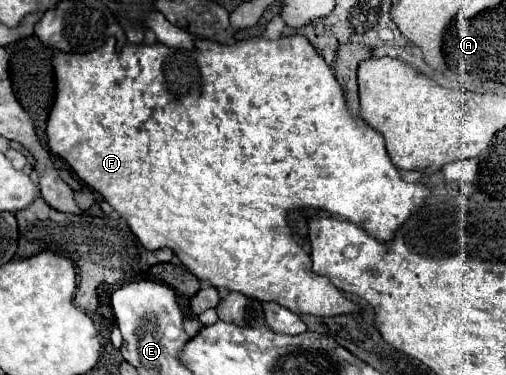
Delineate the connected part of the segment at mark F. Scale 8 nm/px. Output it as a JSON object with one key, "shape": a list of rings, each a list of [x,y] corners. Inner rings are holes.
{"shape":[[[287,36],[279,40],[257,38],[257,40],[235,42],[231,46],[217,44],[211,40],[197,40],[195,46],[197,46],[197,52],[183,50],[183,48],[179,50],[169,48],[161,42],[153,46],[127,44],[117,54],[115,40],[109,40],[107,44],[103,44],[101,50],[95,50],[83,56],[55,52],[53,68],[57,76],[57,96],[55,96],[55,104],[47,120],[49,148],[57,156],[65,158],[69,166],[77,172],[77,176],[85,184],[89,184],[93,190],[97,190],[119,212],[119,216],[127,220],[131,232],[139,238],[139,242],[147,250],[157,250],[163,246],[171,248],[181,260],[181,264],[191,274],[195,274],[199,280],[207,280],[215,288],[235,290],[235,292],[241,292],[249,298],[257,298],[263,302],[279,302],[281,306],[293,312],[299,312],[299,314],[341,316],[341,314],[357,312],[359,304],[345,298],[345,294],[339,292],[327,278],[311,274],[309,254],[293,238],[289,238],[293,236],[293,230],[287,224],[287,214],[295,208],[321,208],[321,210],[327,210],[331,214],[337,214],[357,224],[367,234],[387,244],[391,242],[395,232],[409,220],[409,216],[417,212],[421,206],[425,206],[425,200],[431,194],[431,188],[423,184],[409,184],[401,178],[399,170],[395,170],[393,162],[389,160],[383,136],[377,130],[373,130],[369,124],[365,124],[361,116],[351,114],[341,84],[337,82],[335,74],[325,64],[325,60],[317,54],[317,50],[307,42],[307,38],[303,36]]]}

